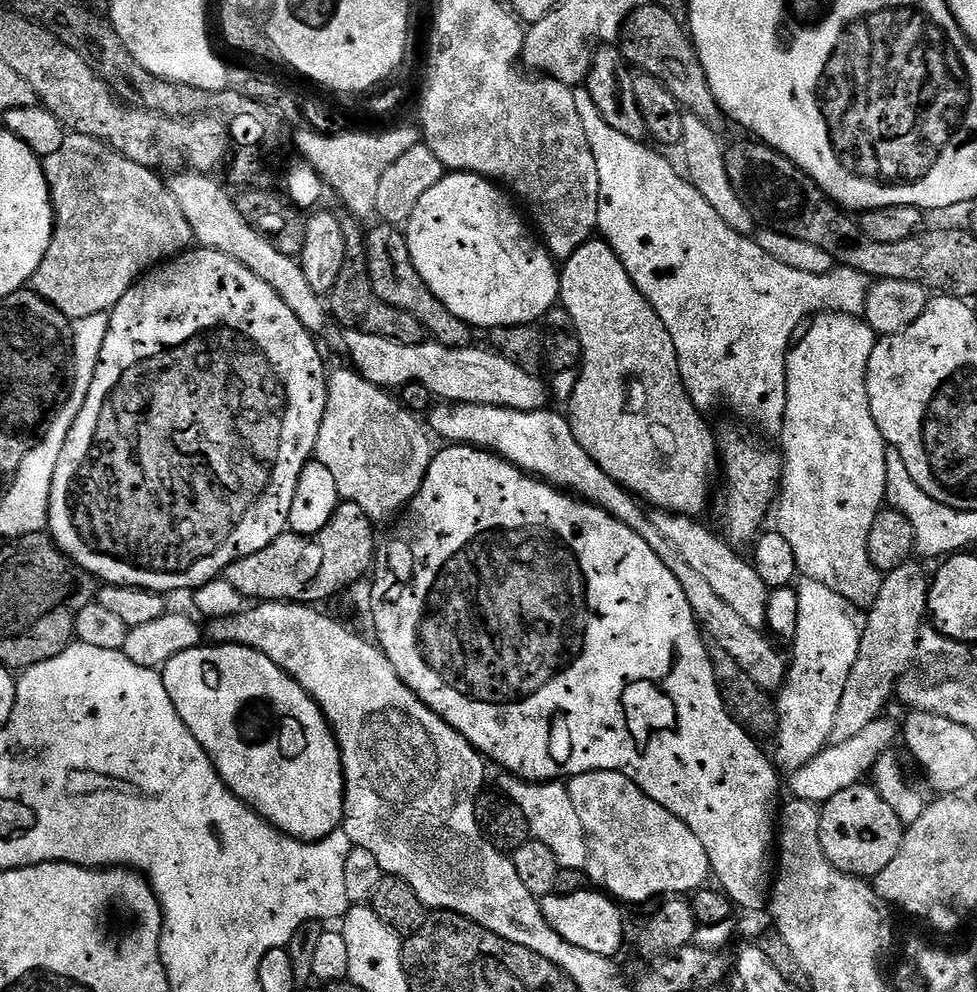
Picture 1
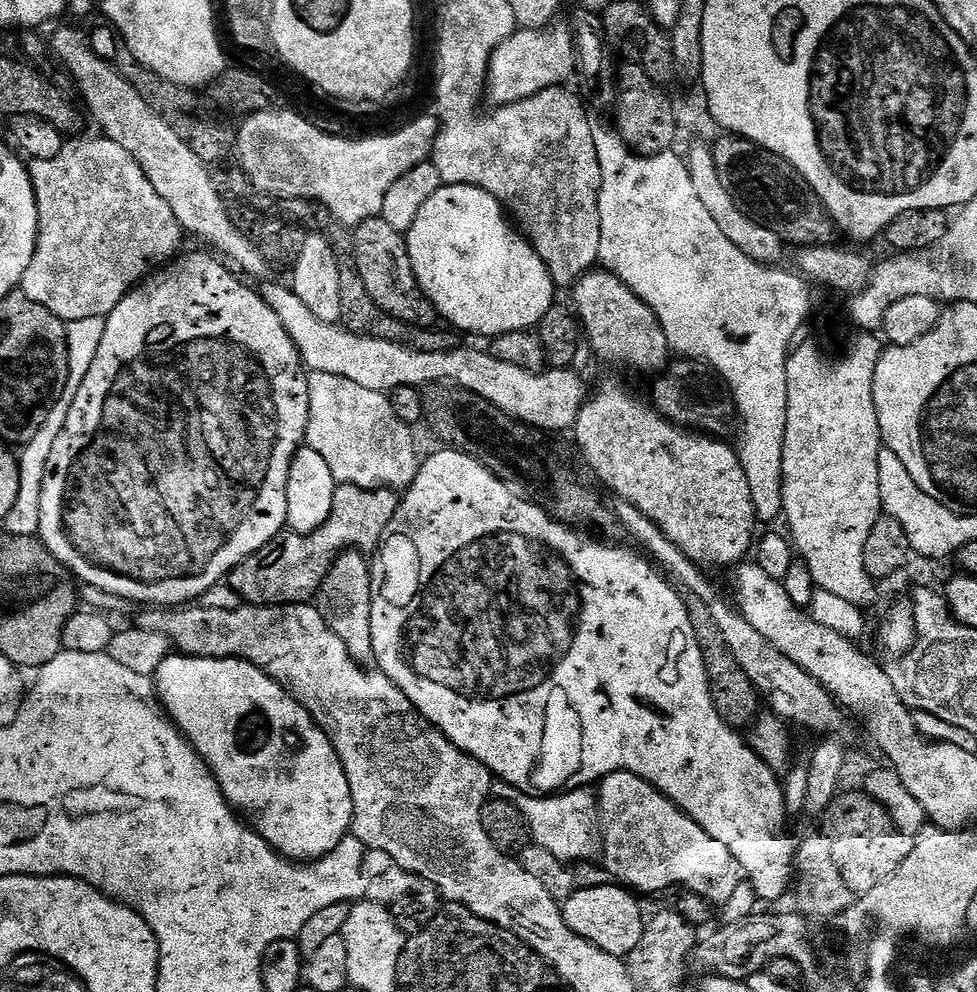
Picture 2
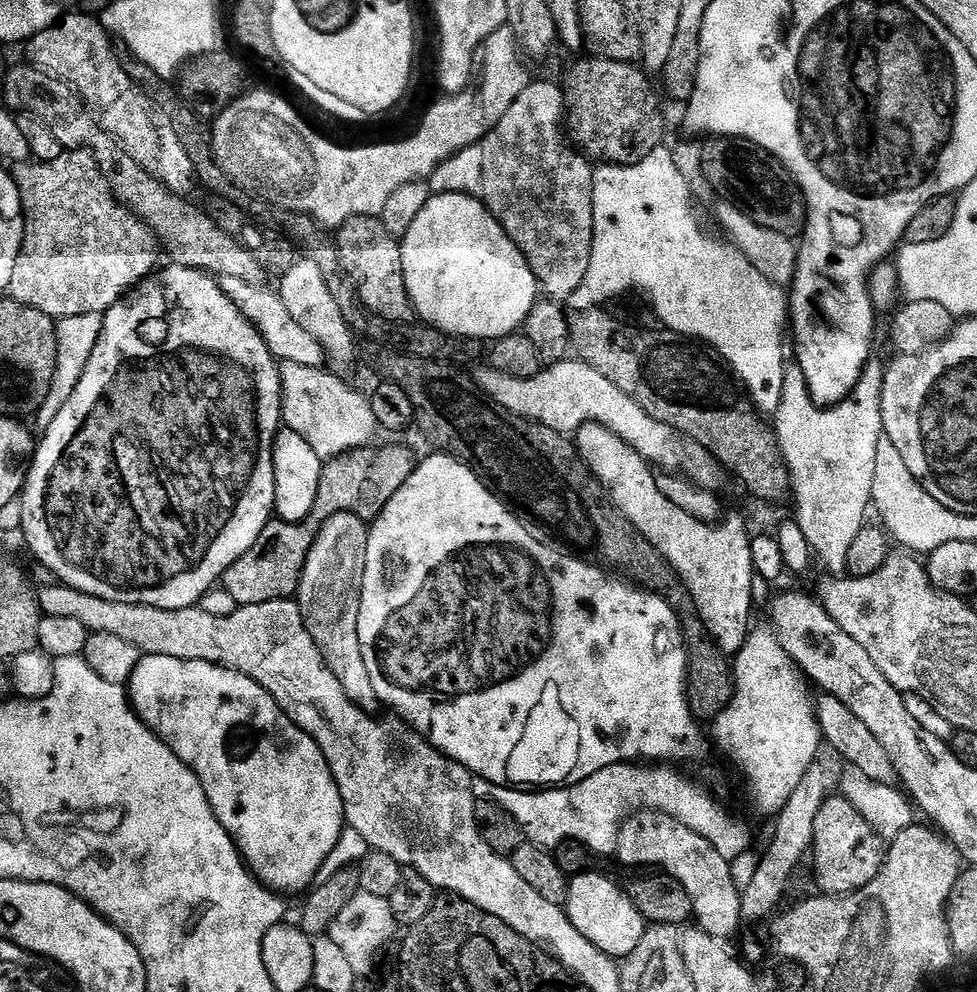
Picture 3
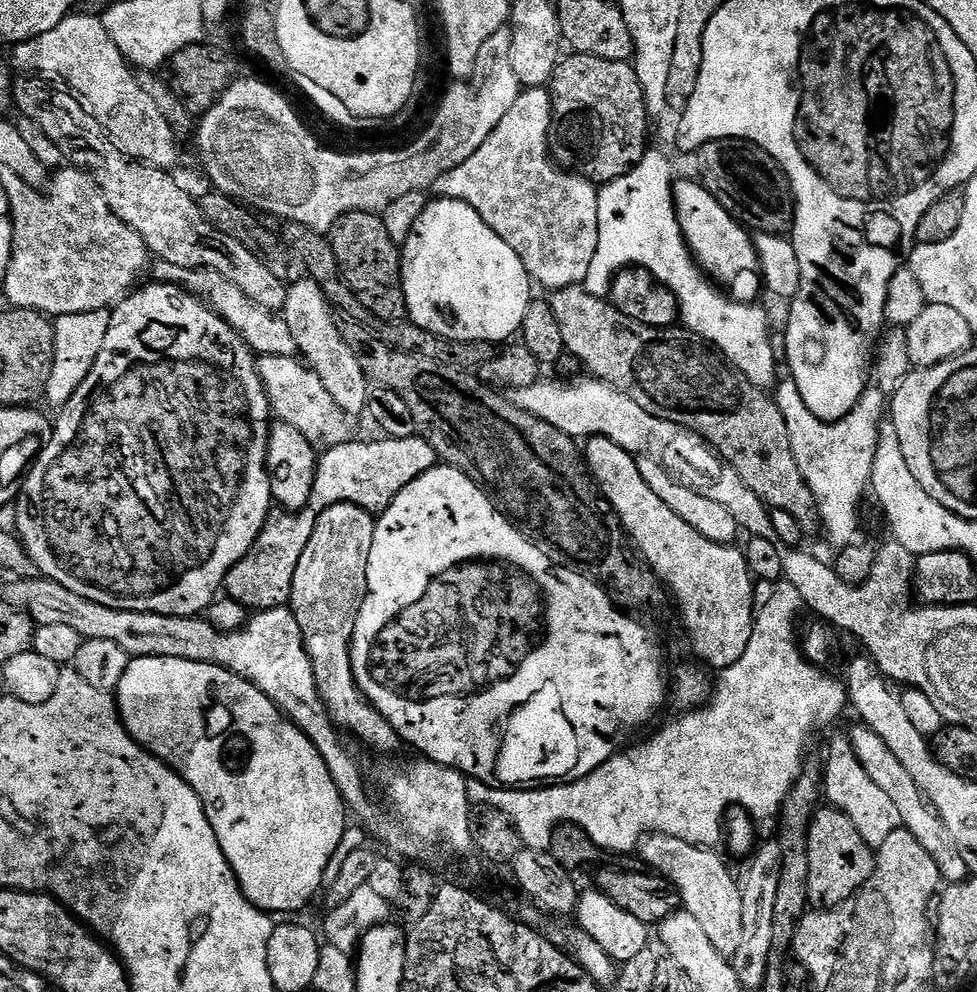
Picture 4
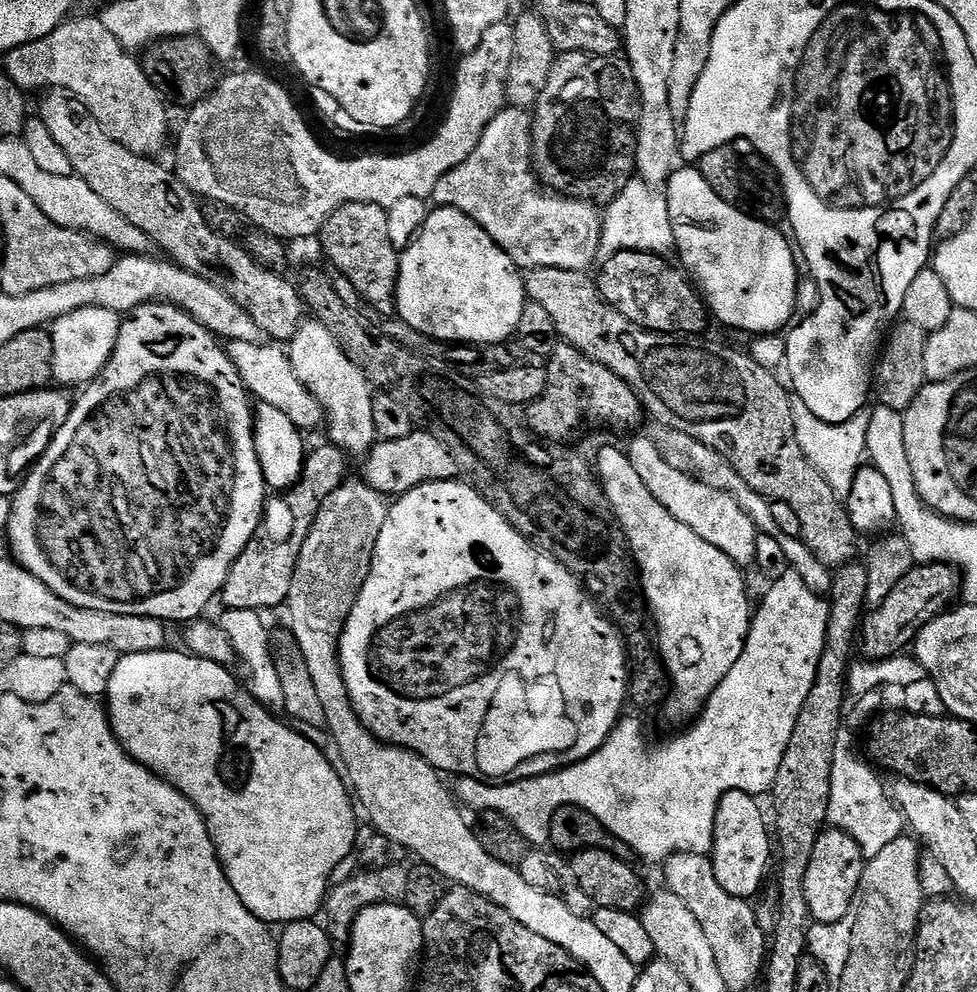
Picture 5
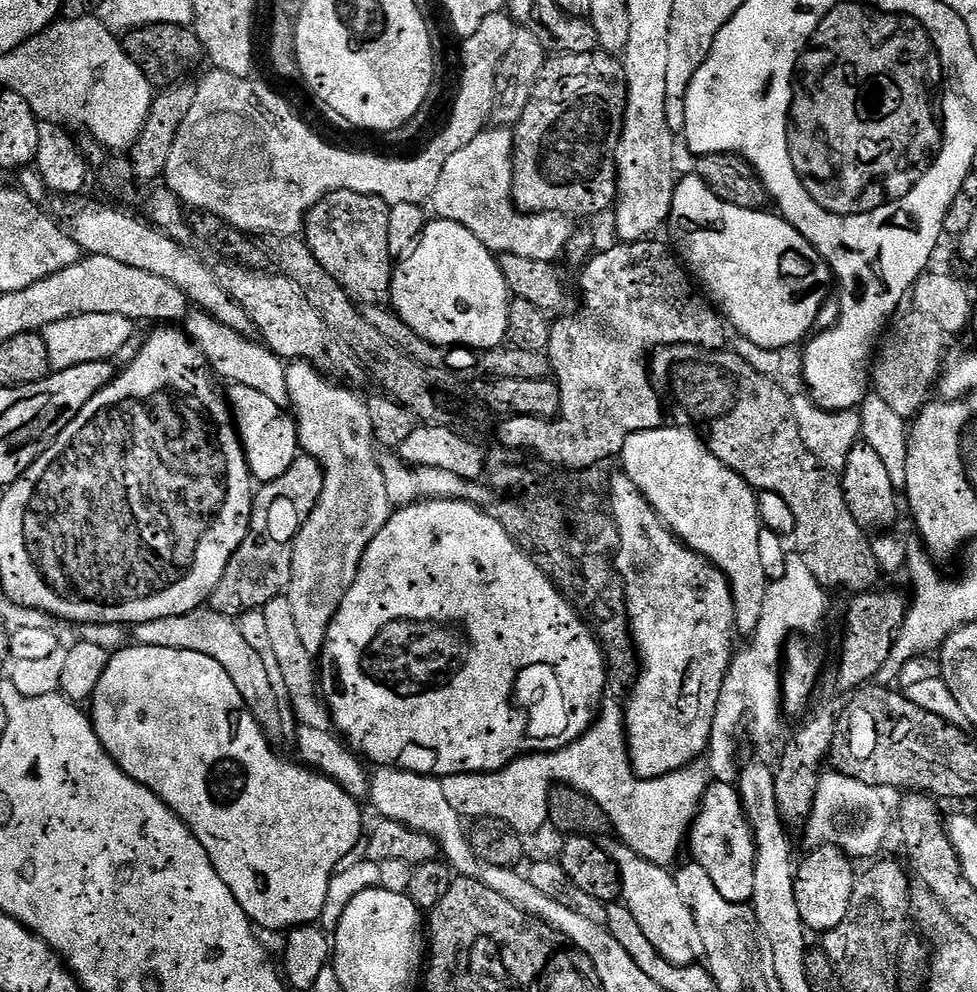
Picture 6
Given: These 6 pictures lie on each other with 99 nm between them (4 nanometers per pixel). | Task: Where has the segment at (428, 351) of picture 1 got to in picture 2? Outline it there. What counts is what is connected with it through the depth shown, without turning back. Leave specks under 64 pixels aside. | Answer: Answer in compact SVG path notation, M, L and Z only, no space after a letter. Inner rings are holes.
M268 284L265 288L259 289L260 297L266 302L266 306L270 306L270 310L274 310L274 314L278 316L282 326L286 328L286 334L290 336L294 342L294 346L300 352L300 358L304 361L305 369L321 372L322 374L338 374L338 378L350 378L350 382L358 382L358 386L364 387L366 390L374 390L375 392L383 392L391 394L398 386L410 386L411 388L423 389L425 386L434 384L447 384L453 388L465 388L466 391L471 392L473 396L481 396L486 402L490 402L498 410L502 410L507 416L512 417L513 420L528 425L529 429L536 430L541 428L544 432L560 432L563 428L571 429L576 423L576 416L580 413L580 408L584 405L586 393L584 393L584 384L578 377L572 373L572 370L545 370L543 372L527 372L518 366L510 366L508 362L498 362L498 358L494 358L487 351L471 352L467 346L461 346L453 350L453 352L416 352L413 348L404 348L400 344L394 342L386 342L385 340L375 340L369 336L359 336L353 332L348 331L347 328L334 324L326 324L320 318L314 318L314 314L310 314L310 310L304 305L302 300L298 298L298 294L293 292L289 287L280 284Z

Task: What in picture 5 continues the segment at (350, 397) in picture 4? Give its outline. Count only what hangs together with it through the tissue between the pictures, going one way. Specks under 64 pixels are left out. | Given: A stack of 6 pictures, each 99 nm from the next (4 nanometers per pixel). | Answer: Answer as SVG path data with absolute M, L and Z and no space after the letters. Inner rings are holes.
M315 318L305 319L301 323L290 341L287 353L292 360L294 374L298 374L302 386L310 389L324 408L327 439L349 457L367 457L378 437L374 430L374 389L364 376L364 371L350 362L342 346L338 346L334 334L330 334L323 322Z

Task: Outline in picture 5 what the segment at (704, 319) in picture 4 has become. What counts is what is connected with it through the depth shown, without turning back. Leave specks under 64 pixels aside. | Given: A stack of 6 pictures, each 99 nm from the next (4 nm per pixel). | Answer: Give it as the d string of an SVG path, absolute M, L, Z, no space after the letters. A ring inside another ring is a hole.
M634 178L612 199L602 212L600 230L600 256L607 258L619 252L671 253L674 248L670 214L667 212L665 193L646 181Z

